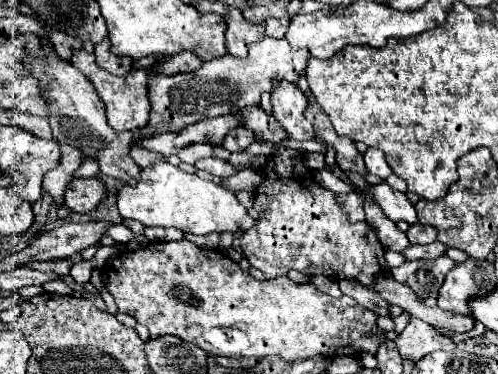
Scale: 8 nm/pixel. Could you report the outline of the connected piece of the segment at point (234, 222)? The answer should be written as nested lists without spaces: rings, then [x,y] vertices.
[[[167,161],[153,165],[153,169],[145,169],[135,187],[123,185],[117,193],[117,207],[123,219],[135,219],[145,227],[175,227],[191,235],[209,235],[213,231],[237,233],[249,231],[257,225],[257,221],[249,217],[247,209],[237,201],[235,193],[213,181],[185,173]]]

